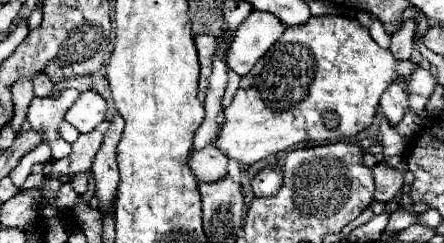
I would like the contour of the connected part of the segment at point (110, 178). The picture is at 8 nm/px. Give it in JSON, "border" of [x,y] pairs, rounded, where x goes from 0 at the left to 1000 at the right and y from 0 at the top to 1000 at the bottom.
{"border":[[[259,469],[250,494],[250,527],[245,551],[236,551],[232,568],[232,601],[218,626],[209,683],[205,683],[205,716],[214,733],[214,807],[223,823],[223,881],[227,897],[250,881],[255,831],[264,815],[264,774],[268,774],[268,700],[264,700],[264,667],[259,667],[259,634],[264,634],[264,593],[273,576],[282,527],[282,494]]]}

